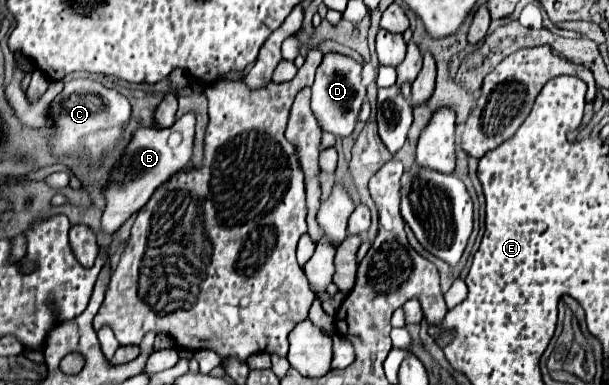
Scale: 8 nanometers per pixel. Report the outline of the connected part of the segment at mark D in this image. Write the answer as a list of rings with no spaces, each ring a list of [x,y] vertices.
[[[326,53],[312,85],[312,111],[324,131],[330,131],[340,137],[348,137],[354,131],[358,121],[358,113],[362,101],[366,99],[366,87],[362,85],[362,63],[340,55],[340,53]]]

